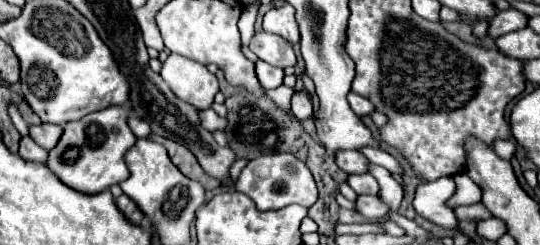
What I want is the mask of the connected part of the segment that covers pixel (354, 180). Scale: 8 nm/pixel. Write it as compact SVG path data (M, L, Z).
M351 174L347 182L357 194L377 194L379 192L379 184L371 174Z

